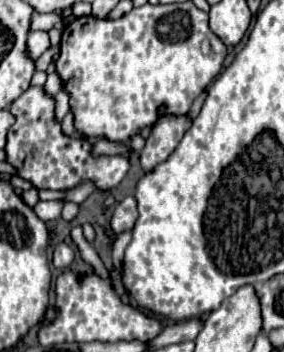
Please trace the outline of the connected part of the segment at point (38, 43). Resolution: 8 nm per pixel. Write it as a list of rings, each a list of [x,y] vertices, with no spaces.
[[[33,31],[31,33],[31,37],[29,37],[29,41],[27,41],[27,47],[29,47],[29,53],[31,53],[31,57],[39,57],[43,51],[47,51],[49,49],[49,33],[47,31]]]

